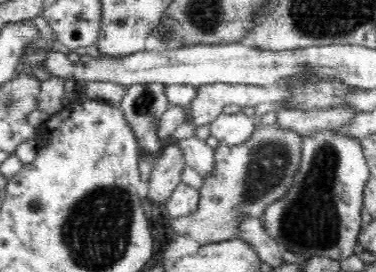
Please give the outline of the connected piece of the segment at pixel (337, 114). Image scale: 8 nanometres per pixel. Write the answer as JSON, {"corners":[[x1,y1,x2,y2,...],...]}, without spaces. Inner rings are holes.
{"corners":[[332,106,316,110,280,109,276,111,277,124,304,138,320,130,332,130,350,122,358,113,350,106]]}

